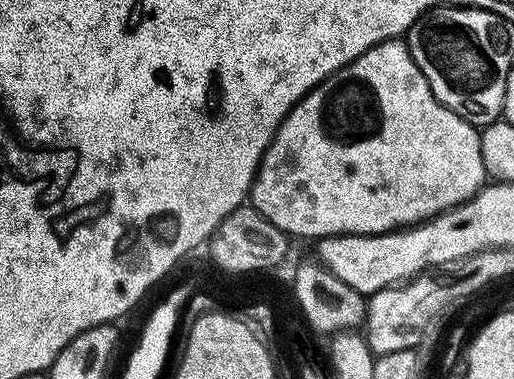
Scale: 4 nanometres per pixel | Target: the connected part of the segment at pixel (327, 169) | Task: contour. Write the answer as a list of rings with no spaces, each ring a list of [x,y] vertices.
[[[398,38],[388,39],[384,43],[379,43],[370,49],[366,49],[366,53],[362,53],[362,57],[350,61],[342,69],[338,69],[333,75],[326,77],[310,93],[306,93],[306,97],[302,97],[302,101],[298,101],[298,105],[294,105],[294,109],[290,109],[290,113],[284,118],[282,125],[274,133],[274,137],[270,141],[270,145],[262,157],[260,168],[256,170],[256,180],[252,182],[252,190],[250,192],[250,206],[258,213],[262,213],[262,217],[266,217],[266,221],[270,221],[270,225],[278,225],[278,229],[282,229],[289,237],[296,237],[296,235],[316,235],[315,237],[323,237],[325,235],[381,235],[387,231],[398,231],[417,223],[423,223],[425,219],[430,219],[434,215],[441,215],[443,211],[449,211],[451,207],[456,207],[460,203],[467,201],[467,199],[472,198],[477,191],[485,186],[485,183],[486,172],[482,165],[480,131],[473,127],[472,124],[467,123],[462,117],[458,117],[458,113],[446,109],[446,105],[442,105],[438,101],[438,97],[434,97],[434,93],[430,89],[430,85],[426,81],[422,69],[418,69],[418,65],[410,53],[407,42],[405,42],[403,38]]]

